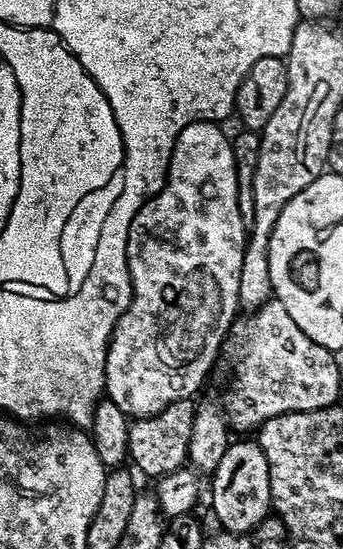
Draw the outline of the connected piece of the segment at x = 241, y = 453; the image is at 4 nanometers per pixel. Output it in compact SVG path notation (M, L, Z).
M257 440L238 441L230 443L224 451L224 457L212 474L214 482L209 483L210 505L214 508L214 517L219 521L221 528L228 533L249 533L250 530L261 525L272 513L270 500L270 480L268 479L268 459L264 459L264 451L258 446Z

